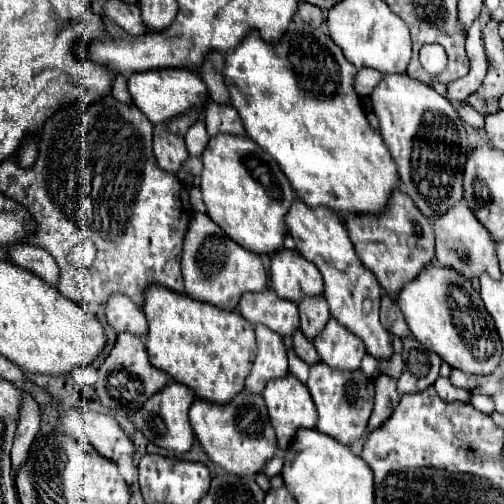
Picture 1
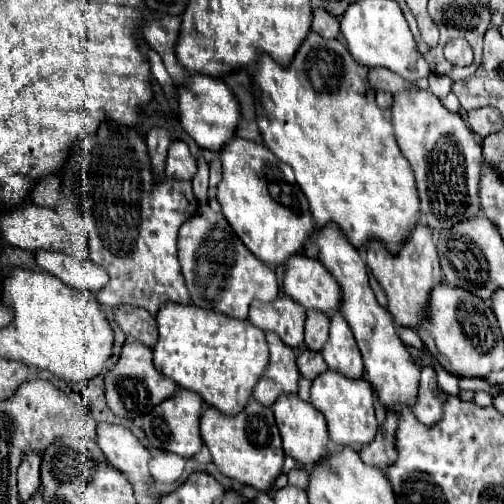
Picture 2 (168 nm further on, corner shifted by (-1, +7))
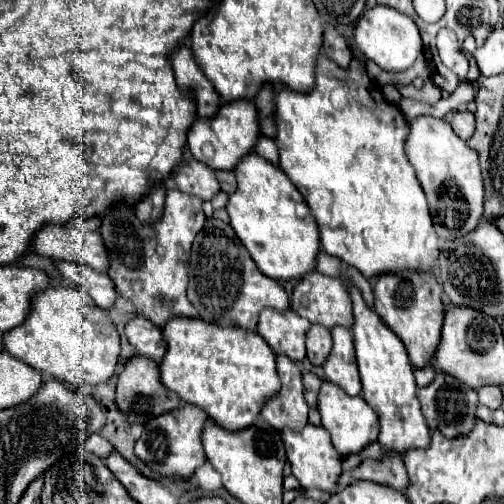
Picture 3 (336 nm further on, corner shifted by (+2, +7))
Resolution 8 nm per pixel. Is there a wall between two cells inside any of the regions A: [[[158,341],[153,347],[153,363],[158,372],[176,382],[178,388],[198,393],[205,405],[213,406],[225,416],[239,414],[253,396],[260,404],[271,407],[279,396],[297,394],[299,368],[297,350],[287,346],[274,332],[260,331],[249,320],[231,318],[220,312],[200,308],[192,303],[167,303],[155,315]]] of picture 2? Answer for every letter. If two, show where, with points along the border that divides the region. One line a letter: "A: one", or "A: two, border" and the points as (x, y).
A: two, border (265, 333), (264, 337), (268, 346), (268, 361), (255, 383), (252, 395)

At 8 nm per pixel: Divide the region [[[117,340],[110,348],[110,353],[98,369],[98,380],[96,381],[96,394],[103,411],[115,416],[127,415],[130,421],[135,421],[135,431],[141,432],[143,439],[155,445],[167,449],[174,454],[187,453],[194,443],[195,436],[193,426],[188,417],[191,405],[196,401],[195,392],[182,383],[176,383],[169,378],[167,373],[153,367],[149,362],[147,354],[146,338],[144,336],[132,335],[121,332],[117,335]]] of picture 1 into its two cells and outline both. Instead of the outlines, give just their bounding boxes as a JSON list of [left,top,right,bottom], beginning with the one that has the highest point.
[[96,332,172,418],[130,381,196,454]]

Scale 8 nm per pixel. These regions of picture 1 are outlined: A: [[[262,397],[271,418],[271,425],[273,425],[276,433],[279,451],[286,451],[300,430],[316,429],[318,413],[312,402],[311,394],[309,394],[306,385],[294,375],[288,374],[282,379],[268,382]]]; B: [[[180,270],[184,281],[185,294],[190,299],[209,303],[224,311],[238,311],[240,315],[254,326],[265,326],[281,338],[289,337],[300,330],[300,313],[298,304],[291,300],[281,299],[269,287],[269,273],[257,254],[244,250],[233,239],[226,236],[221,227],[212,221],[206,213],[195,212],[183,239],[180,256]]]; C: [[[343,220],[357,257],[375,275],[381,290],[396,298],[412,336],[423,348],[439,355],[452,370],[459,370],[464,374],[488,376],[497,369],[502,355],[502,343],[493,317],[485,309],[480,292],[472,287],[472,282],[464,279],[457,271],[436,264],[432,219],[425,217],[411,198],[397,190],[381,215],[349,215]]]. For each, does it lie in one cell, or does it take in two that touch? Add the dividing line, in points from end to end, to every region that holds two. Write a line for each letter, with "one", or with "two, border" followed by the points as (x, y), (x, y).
A: one
B: two, border (268, 287), (263, 291), (248, 291), (245, 293), (238, 300), (237, 310)
C: two, border (434, 262), (410, 281), (396, 297)

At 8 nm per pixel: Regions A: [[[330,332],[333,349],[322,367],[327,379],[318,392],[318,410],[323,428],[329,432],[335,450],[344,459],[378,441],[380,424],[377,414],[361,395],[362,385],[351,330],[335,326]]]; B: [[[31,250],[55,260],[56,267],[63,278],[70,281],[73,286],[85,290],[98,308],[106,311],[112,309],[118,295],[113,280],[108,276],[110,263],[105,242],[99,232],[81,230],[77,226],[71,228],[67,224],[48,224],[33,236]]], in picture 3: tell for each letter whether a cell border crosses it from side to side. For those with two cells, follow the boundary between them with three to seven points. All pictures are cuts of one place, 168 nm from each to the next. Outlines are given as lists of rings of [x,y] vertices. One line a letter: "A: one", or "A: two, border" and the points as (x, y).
A: two, border (326, 380), (331, 381), (350, 395), (360, 395)
B: two, border (56, 261), (75, 261), (82, 265), (93, 267), (97, 271), (107, 273)

